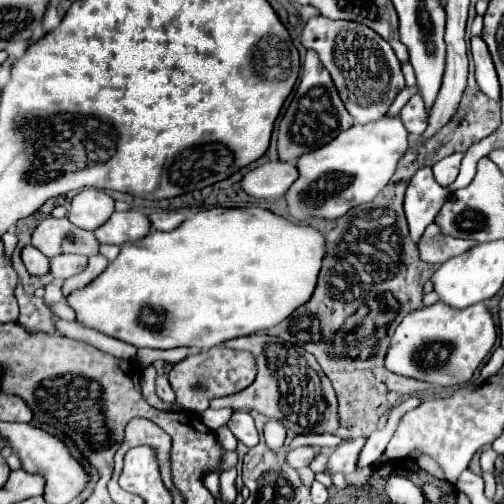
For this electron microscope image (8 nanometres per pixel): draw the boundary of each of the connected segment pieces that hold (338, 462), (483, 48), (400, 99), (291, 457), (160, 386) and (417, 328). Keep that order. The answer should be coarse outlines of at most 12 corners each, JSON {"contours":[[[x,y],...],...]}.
{"contours":[[[365,437],[341,443],[329,457],[327,471],[355,471]],[[471,37],[475,79],[487,97],[499,99],[501,87],[489,49]],[[405,87],[393,101],[387,115],[399,115],[401,107],[419,89]],[[295,447],[285,461],[293,469],[307,467],[319,449]],[[157,375],[157,395],[165,403],[175,401],[167,375]],[[443,301],[395,329],[385,369],[471,381],[497,341],[483,303]]]}

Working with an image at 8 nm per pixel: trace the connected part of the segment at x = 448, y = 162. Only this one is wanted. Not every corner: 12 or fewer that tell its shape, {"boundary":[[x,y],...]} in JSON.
{"boundary":[[463,153],[437,161],[431,167],[441,187],[457,179]]}

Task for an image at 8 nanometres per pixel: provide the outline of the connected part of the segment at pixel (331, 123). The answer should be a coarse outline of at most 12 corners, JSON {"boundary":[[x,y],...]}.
{"boundary":[[307,51],[277,131],[295,163],[353,125],[329,73]]}

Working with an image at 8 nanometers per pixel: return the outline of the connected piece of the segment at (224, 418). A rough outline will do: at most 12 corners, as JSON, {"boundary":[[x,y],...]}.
{"boundary":[[229,409],[217,413],[201,413],[203,421],[211,431],[219,429],[229,421]]}

